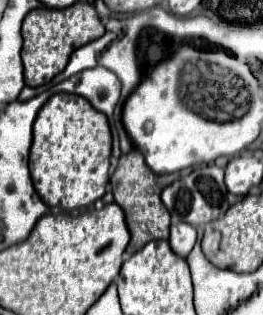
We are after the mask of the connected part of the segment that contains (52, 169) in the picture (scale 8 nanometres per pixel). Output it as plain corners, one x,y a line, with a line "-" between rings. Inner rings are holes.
55,93
41,107
33,123
29,171
33,185
49,207
77,209
103,197
109,181
111,129
107,117
79,95

